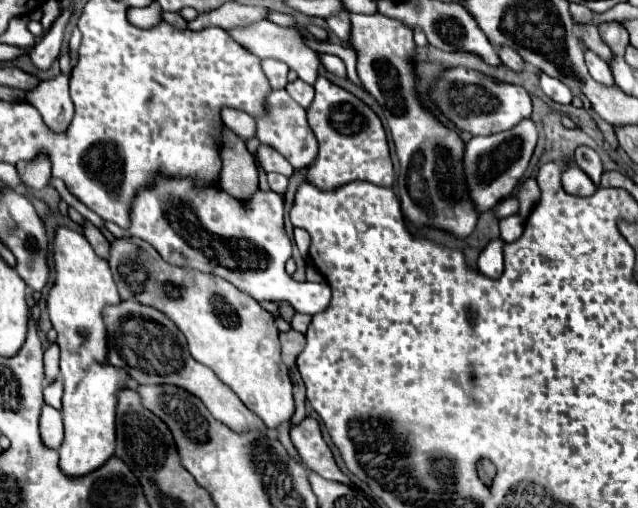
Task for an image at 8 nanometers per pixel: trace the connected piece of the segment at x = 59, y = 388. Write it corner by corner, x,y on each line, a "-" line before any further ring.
57,379
53,383
49,383
43,391
43,397
45,397
45,403
61,409
61,395
63,395
63,383

